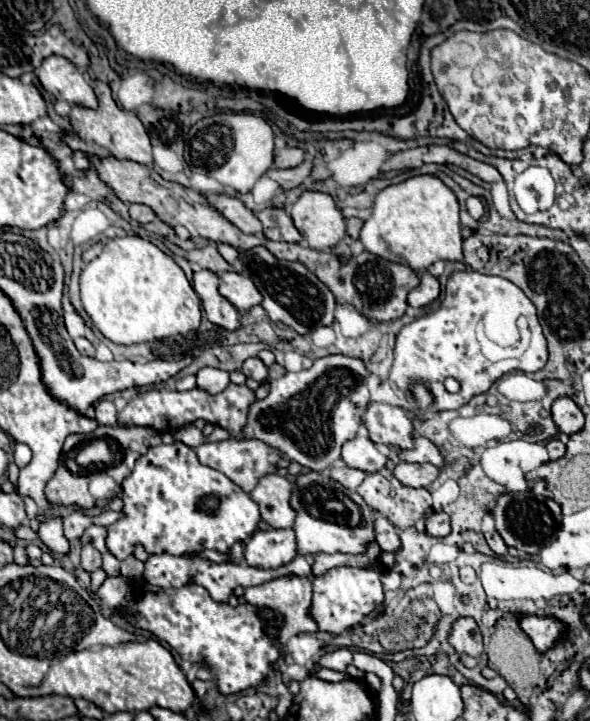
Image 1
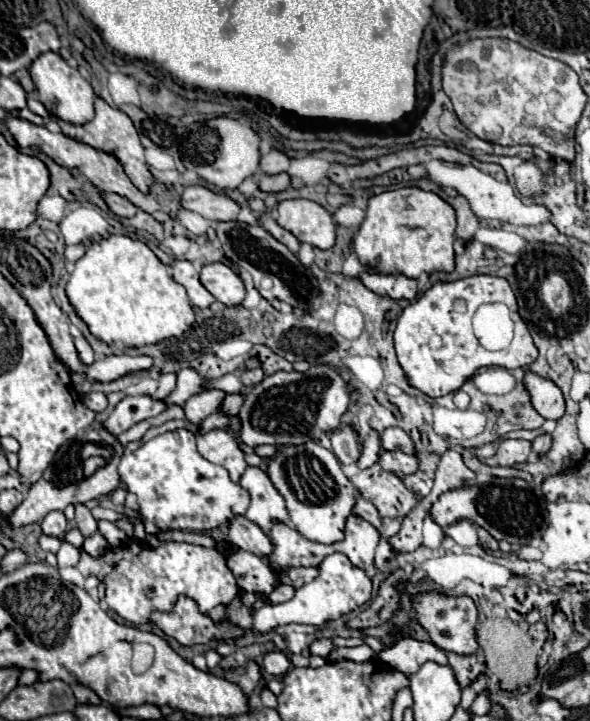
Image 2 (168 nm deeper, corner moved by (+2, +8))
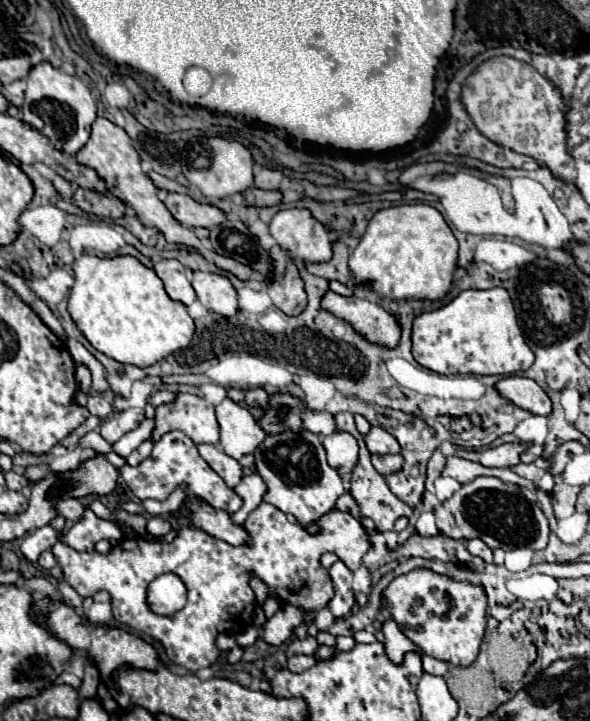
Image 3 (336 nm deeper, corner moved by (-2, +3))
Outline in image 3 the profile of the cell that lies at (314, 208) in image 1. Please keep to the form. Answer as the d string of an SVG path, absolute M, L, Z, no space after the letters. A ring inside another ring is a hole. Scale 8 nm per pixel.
M282 209L270 221L270 233L280 247L310 263L332 259L328 229L308 209Z

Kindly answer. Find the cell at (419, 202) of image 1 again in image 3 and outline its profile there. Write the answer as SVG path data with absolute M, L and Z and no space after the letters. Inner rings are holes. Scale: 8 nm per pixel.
M414 203L376 211L348 265L354 281L358 285L368 281L368 287L382 299L440 299L452 287L456 259L458 241L442 213L432 205Z

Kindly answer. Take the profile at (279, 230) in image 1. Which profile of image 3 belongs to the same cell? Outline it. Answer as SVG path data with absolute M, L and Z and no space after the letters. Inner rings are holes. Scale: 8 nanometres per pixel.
M274 245L270 255L274 259L276 271L274 283L268 287L268 295L280 311L284 311L286 315L298 315L302 307L306 307L306 291L294 257L280 245Z

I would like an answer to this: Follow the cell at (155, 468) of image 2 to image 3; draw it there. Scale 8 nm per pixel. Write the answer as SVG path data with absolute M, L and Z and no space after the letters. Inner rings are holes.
M170 431L166 435L160 437L160 441L154 445L152 453L148 459L144 459L140 465L132 467L132 465L124 465L120 469L122 479L126 481L128 489L138 497L138 499L156 499L156 501L164 501L170 497L172 491L176 491L180 485L186 487L186 495L180 503L180 509L172 511L172 517L188 517L190 515L190 507L188 507L188 499L200 499L208 505L212 505L214 509L224 509L228 513L236 513L242 507L242 499L234 493L234 489L230 489L224 479L200 457L196 443L186 437L186 433L182 431Z

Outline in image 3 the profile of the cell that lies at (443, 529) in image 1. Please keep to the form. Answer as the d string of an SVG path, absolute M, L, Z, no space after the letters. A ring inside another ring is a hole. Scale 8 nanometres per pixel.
M478 477L460 487L450 499L446 499L436 511L438 529L454 539L482 539L490 549L516 549L516 547L532 547L544 549L548 545L548 519L538 507L538 503L528 501L518 485L510 485L500 481L498 477Z

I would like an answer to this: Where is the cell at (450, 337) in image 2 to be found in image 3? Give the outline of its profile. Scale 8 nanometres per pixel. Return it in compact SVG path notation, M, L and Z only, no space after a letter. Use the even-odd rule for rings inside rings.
M504 287L466 289L444 307L418 315L412 323L412 355L424 369L440 375L514 375L528 371L534 363Z

